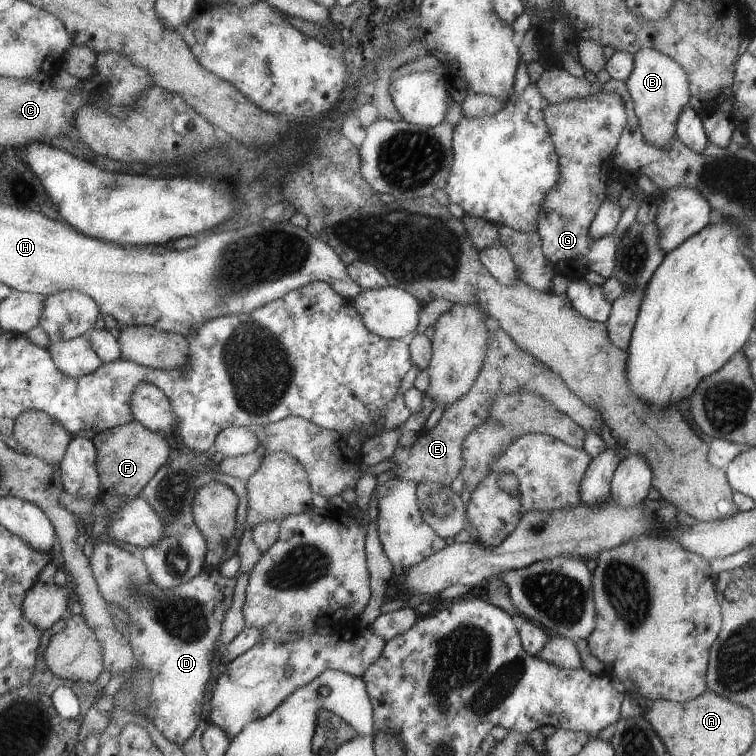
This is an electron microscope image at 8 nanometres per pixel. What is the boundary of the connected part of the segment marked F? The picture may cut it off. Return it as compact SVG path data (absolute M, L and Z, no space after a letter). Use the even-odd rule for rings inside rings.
M135 420L97 433L93 442L98 450L96 465L103 494L137 496L144 484L156 474L156 470L167 462L169 456L167 440Z

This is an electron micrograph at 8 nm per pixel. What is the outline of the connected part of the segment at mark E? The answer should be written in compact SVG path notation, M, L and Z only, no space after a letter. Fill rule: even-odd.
M498 328L494 331L489 331L487 355L484 358L484 364L480 368L479 374L476 376L471 388L467 394L460 396L456 402L448 404L437 423L430 429L422 430L417 433L416 440L409 447L397 446L395 454L387 459L393 462L390 471L393 472L397 479L404 481L413 481L419 483L437 483L449 487L451 481L459 476L461 468L464 466L463 442L468 432L476 430L479 423L483 423L488 419L488 414L491 412L492 404L495 403L497 395L508 395L509 393L518 393L521 391L531 391L544 397L549 404L552 404L559 412L565 413L568 417L572 417L574 421L585 431L599 432L601 427L604 427L604 420L600 412L582 401L580 397L576 397L567 385L560 379L557 373L544 365L537 357L521 349L503 329Z

